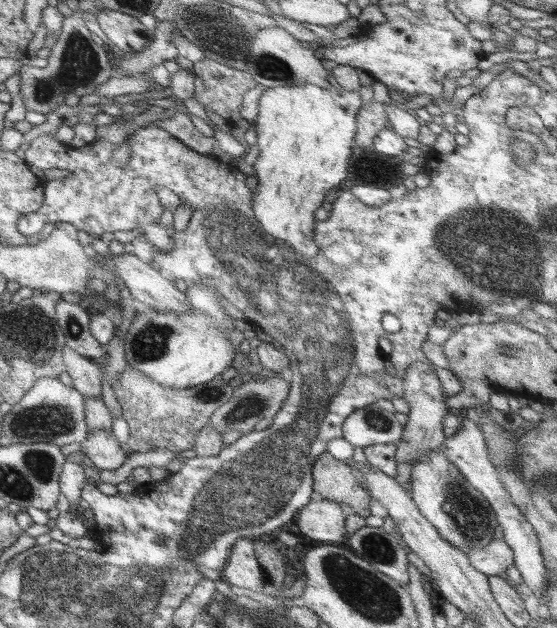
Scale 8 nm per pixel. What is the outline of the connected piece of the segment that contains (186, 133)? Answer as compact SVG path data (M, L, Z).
M173 112L173 116L169 120L157 120L157 122L147 122L143 128L147 126L155 126L155 128L161 128L165 132L169 132L175 140L181 140L187 148L191 148L193 152L201 154L201 156L207 156L211 154L213 150L213 144L211 144L211 138L207 136L199 136L195 132L195 128L191 126L191 120L189 116L181 114L181 112Z

